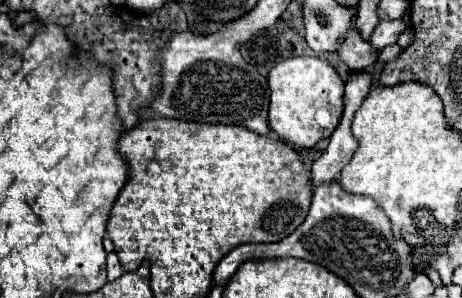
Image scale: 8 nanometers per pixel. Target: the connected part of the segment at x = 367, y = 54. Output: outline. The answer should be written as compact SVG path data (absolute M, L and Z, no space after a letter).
M352 28L346 36L346 40L342 42L340 50L338 50L340 58L352 68L352 70L364 70L368 66L372 66L378 60L380 50L372 50L372 44L364 42L358 34L356 28Z

